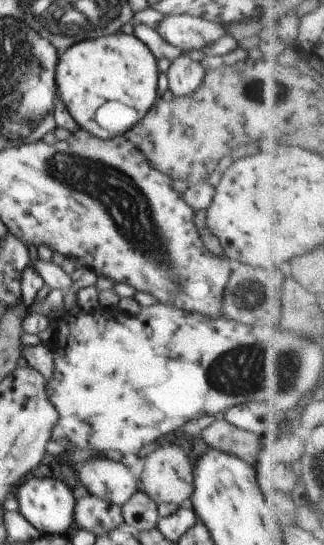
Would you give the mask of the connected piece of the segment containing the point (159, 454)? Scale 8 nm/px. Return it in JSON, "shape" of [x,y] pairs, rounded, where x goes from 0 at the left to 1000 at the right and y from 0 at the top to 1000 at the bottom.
{"shape":[[[494,811],[491,820],[444,840],[441,864],[432,872],[441,903],[451,903],[485,925],[534,923],[546,928],[577,925],[599,894],[599,851],[559,818],[515,818]]]}

